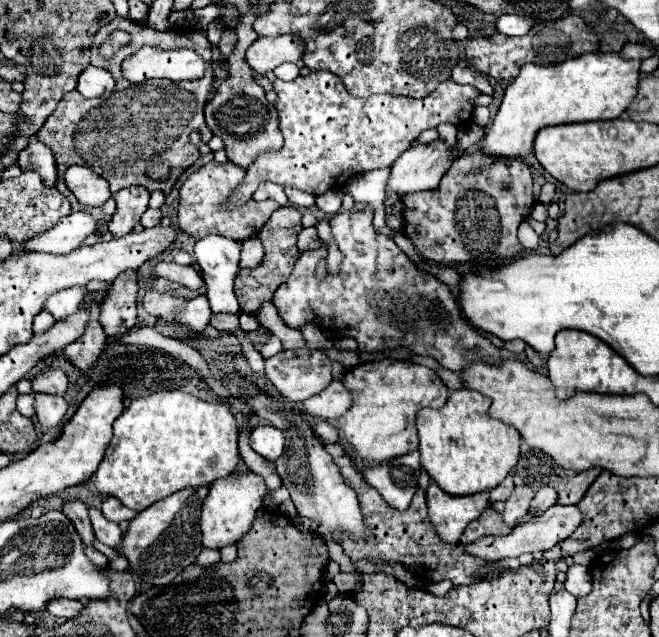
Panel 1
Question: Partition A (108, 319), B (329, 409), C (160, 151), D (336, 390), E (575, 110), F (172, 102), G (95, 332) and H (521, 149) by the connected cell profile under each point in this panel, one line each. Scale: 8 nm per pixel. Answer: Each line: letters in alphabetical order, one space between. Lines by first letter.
A
B D
C F
E H
G

